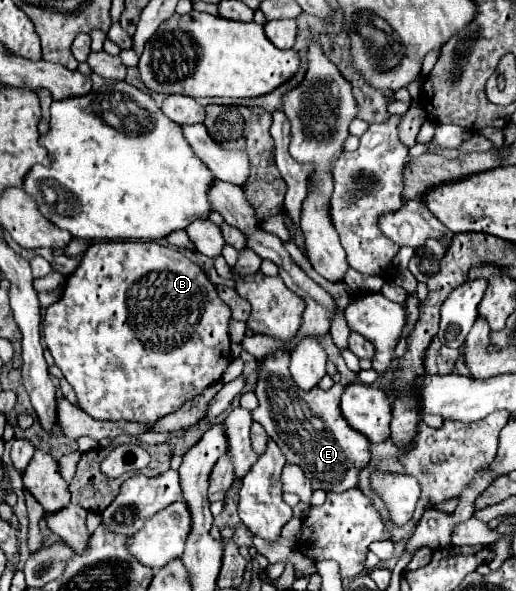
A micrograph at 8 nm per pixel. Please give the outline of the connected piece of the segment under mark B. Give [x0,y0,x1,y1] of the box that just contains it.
[44,242,232,422]

